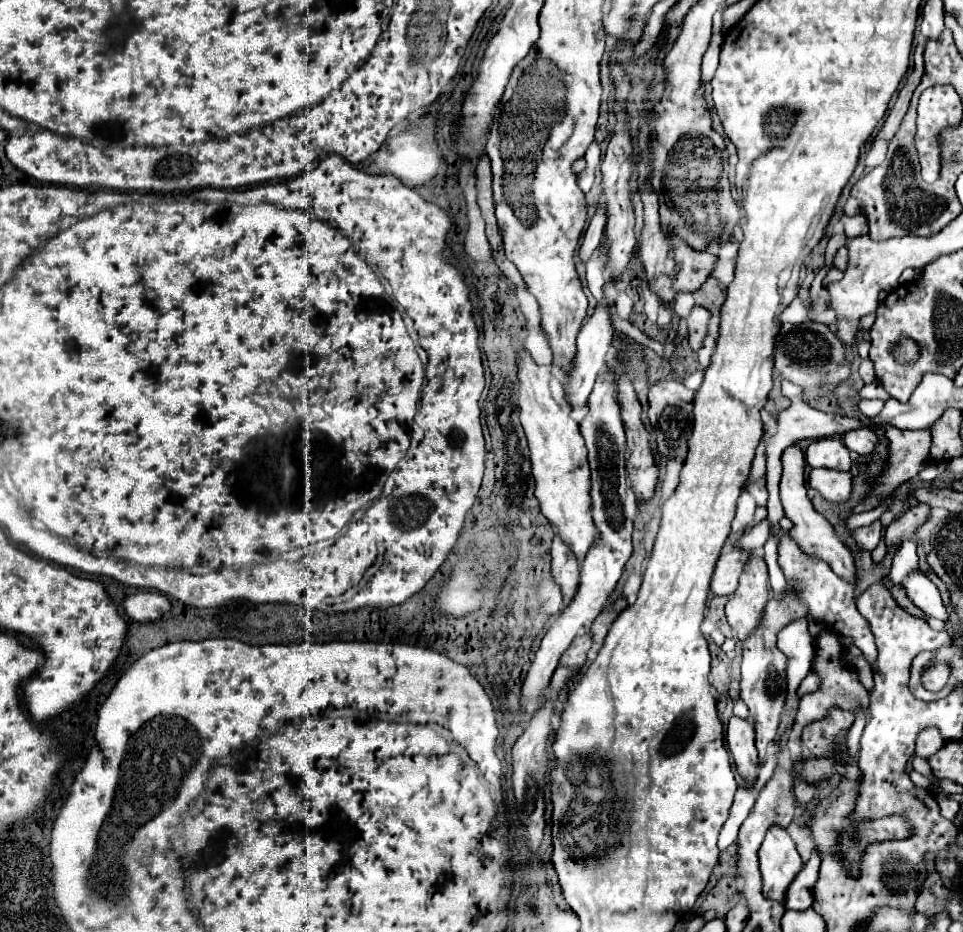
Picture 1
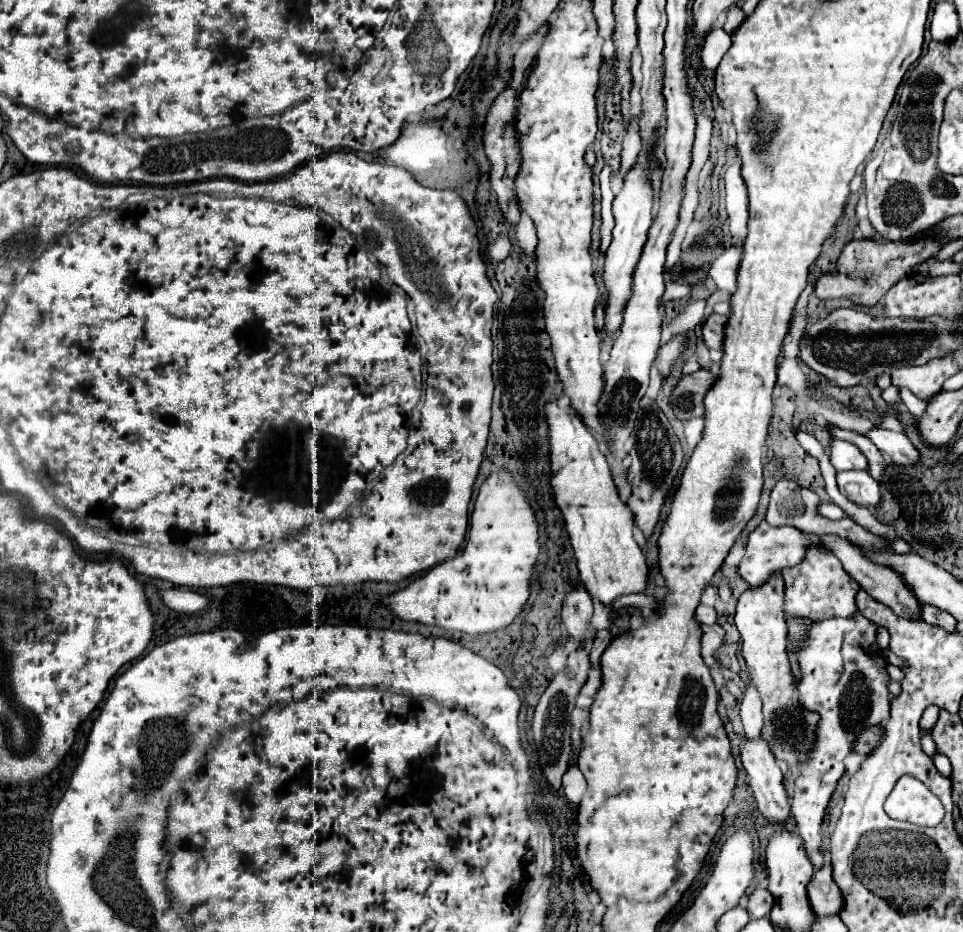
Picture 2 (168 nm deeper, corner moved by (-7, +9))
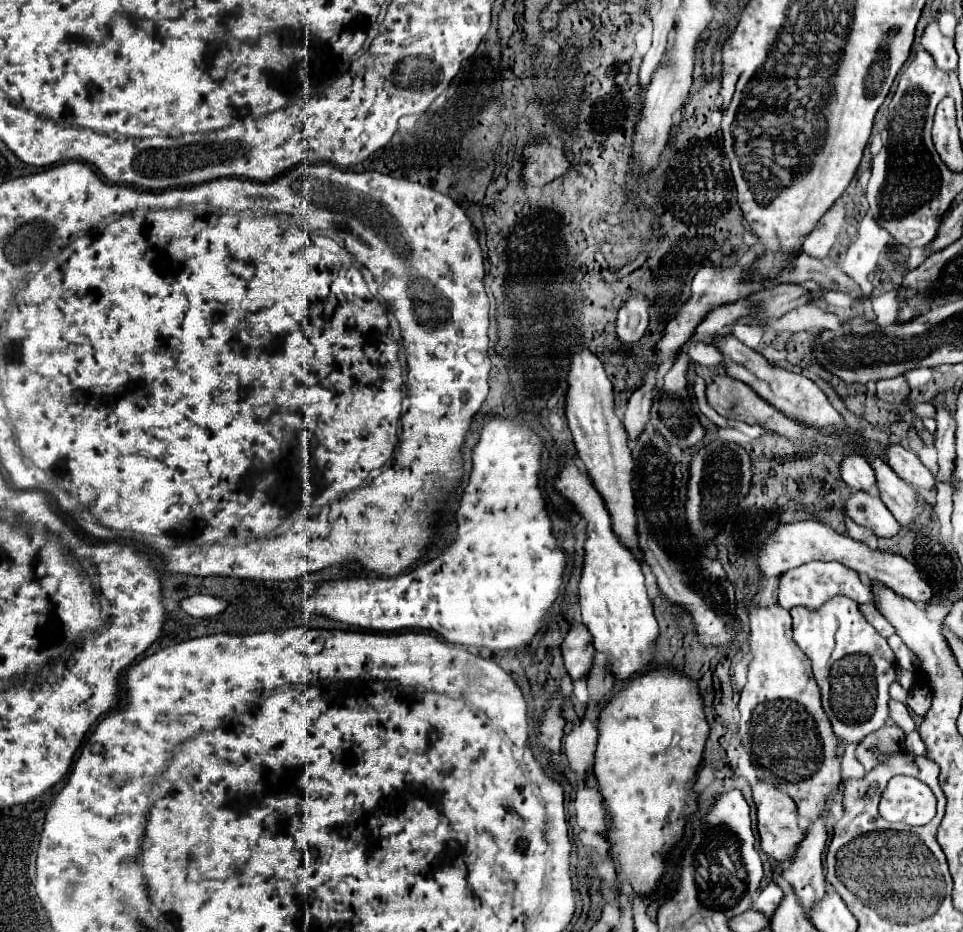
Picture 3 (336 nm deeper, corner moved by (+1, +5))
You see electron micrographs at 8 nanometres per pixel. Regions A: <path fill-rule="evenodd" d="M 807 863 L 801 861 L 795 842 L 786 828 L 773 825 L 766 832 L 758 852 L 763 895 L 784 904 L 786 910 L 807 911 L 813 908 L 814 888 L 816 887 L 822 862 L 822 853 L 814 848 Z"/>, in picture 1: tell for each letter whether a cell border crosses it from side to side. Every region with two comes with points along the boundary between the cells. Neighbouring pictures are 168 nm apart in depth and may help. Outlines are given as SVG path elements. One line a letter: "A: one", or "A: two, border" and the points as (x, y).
A: two, border (804, 863), (788, 885), (784, 895), (784, 903)

